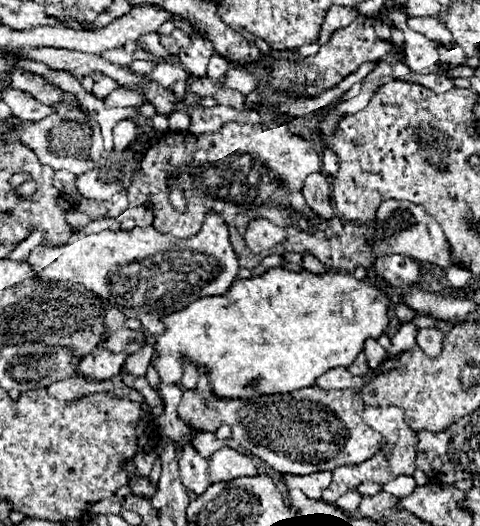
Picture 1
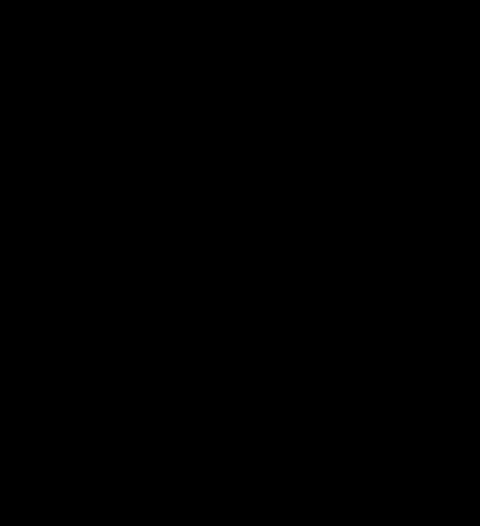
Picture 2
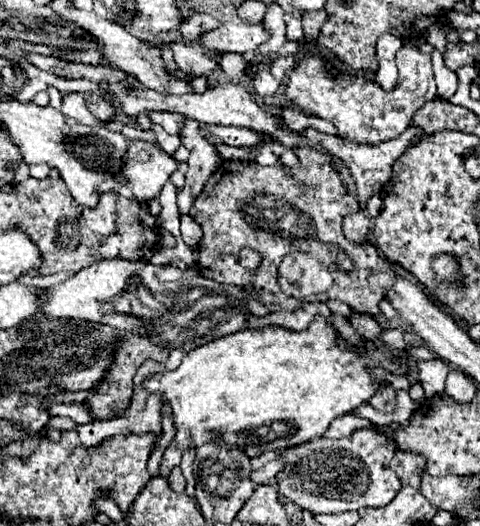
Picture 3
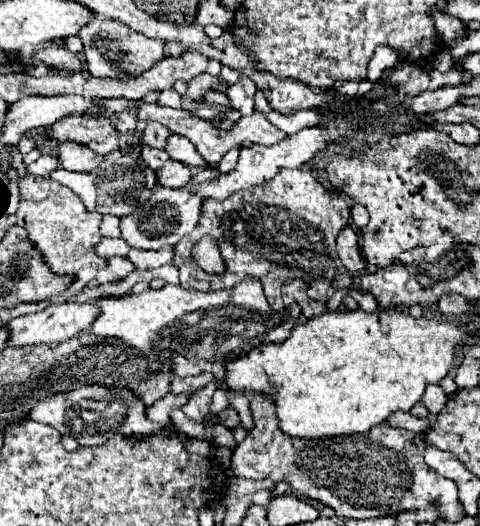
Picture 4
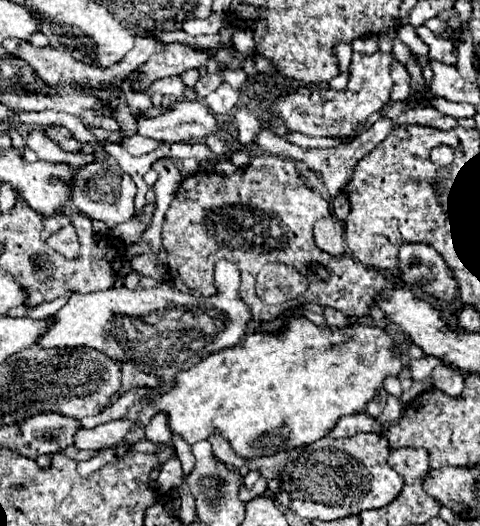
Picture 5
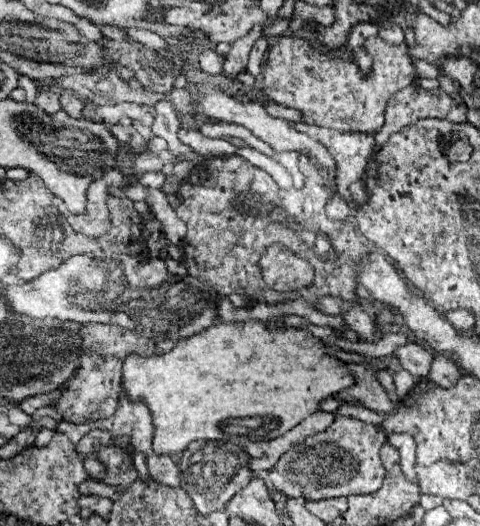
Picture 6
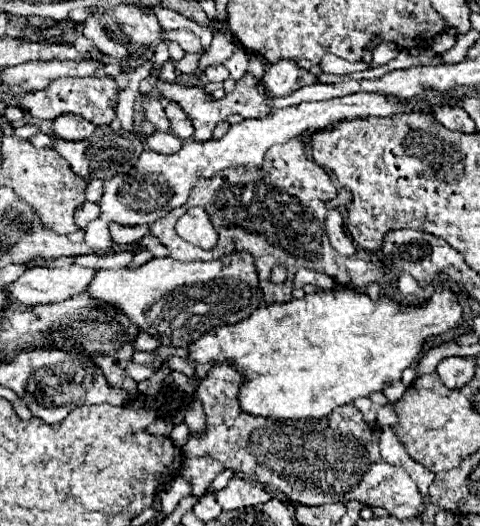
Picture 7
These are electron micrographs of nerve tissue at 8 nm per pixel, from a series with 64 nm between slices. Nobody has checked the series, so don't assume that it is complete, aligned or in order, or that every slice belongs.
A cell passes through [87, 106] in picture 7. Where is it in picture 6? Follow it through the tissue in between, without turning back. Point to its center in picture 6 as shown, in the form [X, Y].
[70, 103]

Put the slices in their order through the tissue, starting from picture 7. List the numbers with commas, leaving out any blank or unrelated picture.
7, 4, 1, 5, 3, 6

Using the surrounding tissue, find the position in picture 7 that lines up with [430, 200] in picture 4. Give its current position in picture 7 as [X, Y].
[420, 183]

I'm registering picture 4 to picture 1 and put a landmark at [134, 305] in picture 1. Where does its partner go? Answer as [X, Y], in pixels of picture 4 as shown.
[193, 354]

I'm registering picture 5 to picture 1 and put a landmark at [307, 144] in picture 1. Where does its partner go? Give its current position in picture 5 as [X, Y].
[317, 191]

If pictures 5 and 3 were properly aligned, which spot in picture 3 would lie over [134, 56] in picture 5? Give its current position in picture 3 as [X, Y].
[181, 33]

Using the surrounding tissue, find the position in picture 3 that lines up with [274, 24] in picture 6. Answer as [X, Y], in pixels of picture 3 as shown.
[300, 34]

